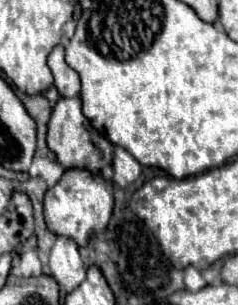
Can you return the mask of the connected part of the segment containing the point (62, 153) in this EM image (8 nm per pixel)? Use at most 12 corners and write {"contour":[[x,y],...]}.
{"contour":[[61,97],[47,145],[71,169],[99,173],[113,145],[81,113],[79,97]]}

